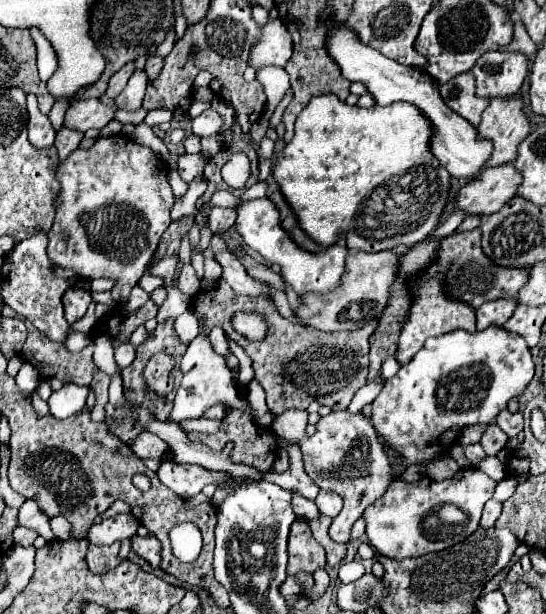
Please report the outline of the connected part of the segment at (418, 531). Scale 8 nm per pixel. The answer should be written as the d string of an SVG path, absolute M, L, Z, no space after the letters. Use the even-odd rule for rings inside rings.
M464 468L454 478L442 480L442 482L436 482L432 478L420 478L418 482L404 482L404 480L396 478L388 486L386 494L364 510L364 520L366 520L366 530L368 530L366 536L368 536L370 544L382 556L396 558L396 560L402 560L408 556L424 556L430 552L440 552L448 546L454 546L456 542L462 542L478 528L482 508L492 498L494 488L496 488L496 482L476 468ZM442 504L454 504L462 512L466 512L468 524L464 526L464 532L460 532L456 536L446 536L444 540L430 540L424 534L422 522L430 510L434 510Z

